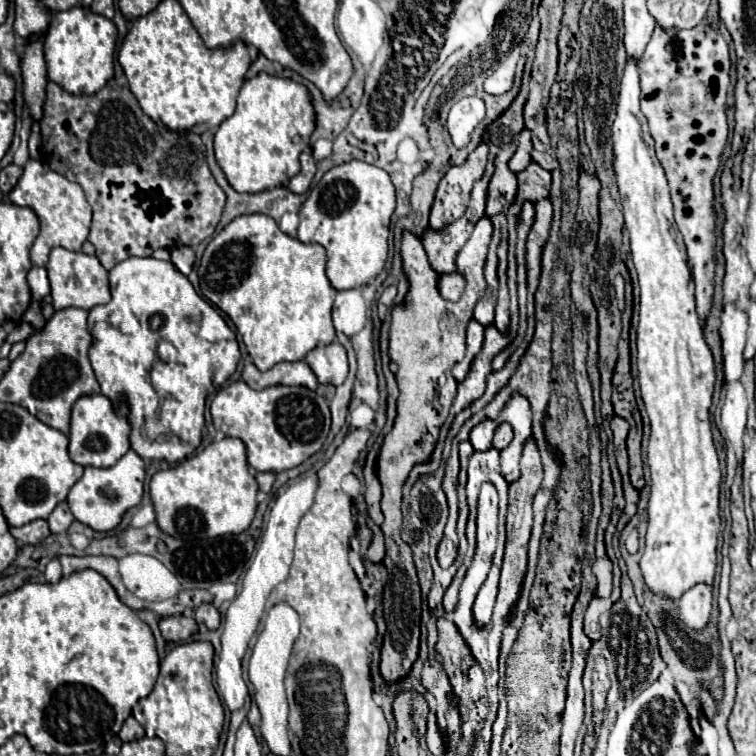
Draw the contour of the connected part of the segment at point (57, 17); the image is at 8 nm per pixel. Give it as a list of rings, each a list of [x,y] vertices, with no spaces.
[[[72,7],[52,15],[44,39],[44,57],[48,79],[58,83],[64,91],[76,95],[92,95],[100,91],[114,75],[116,25],[104,15],[92,13],[88,7]]]

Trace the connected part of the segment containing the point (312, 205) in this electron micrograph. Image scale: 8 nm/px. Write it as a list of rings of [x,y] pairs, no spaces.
[[[364,161],[332,167],[310,191],[300,209],[298,239],[318,243],[328,255],[328,279],[334,289],[358,289],[384,271],[388,257],[390,219],[396,209],[396,191],[390,175]]]

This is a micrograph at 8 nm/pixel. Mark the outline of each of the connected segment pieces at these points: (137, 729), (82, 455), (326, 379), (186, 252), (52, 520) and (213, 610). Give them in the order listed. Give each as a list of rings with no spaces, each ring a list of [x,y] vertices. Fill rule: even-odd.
[[[128,717],[120,729],[120,739],[122,741],[134,741],[134,739],[142,739],[144,737],[144,729],[142,725],[134,719],[134,717]]]
[[[86,395],[80,397],[72,407],[72,423],[70,423],[70,459],[82,467],[112,467],[118,459],[130,449],[130,423],[126,419],[126,411],[114,409],[112,401],[104,395]]]
[[[340,343],[316,347],[304,359],[316,373],[318,383],[342,385],[348,375],[348,357],[346,357],[346,349]]]
[[[176,247],[170,253],[170,261],[182,275],[188,275],[194,265],[194,251],[190,247]]]
[[[62,501],[62,503],[50,513],[50,517],[48,517],[48,527],[50,527],[52,533],[66,533],[72,521],[74,521],[74,515],[72,515],[68,503]]]
[[[202,603],[196,609],[196,621],[198,623],[204,623],[208,629],[218,629],[218,625],[220,625],[218,607],[214,603]]]

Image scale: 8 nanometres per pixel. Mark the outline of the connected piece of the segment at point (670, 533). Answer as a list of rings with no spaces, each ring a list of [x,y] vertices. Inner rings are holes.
[[[636,57],[626,59],[610,139],[624,223],[630,235],[630,253],[640,281],[640,325],[636,337],[638,381],[652,423],[648,445],[652,491],[640,569],[646,585],[654,593],[678,599],[700,581],[712,583],[716,569],[716,541],[720,531],[718,495],[722,479],[710,429],[716,369],[696,317],[692,271],[682,233],[674,221],[668,179],[656,157],[648,121],[640,111],[636,65]]]

